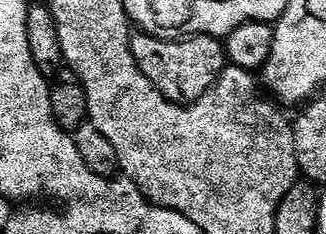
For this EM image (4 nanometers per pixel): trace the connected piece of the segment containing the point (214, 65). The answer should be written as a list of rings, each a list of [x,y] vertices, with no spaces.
[[[146,31],[131,34],[130,48],[132,57],[136,57],[136,65],[152,85],[167,99],[181,107],[191,107],[226,70],[228,60],[226,45],[221,39],[210,35],[189,35],[186,39],[161,39],[152,37]]]

